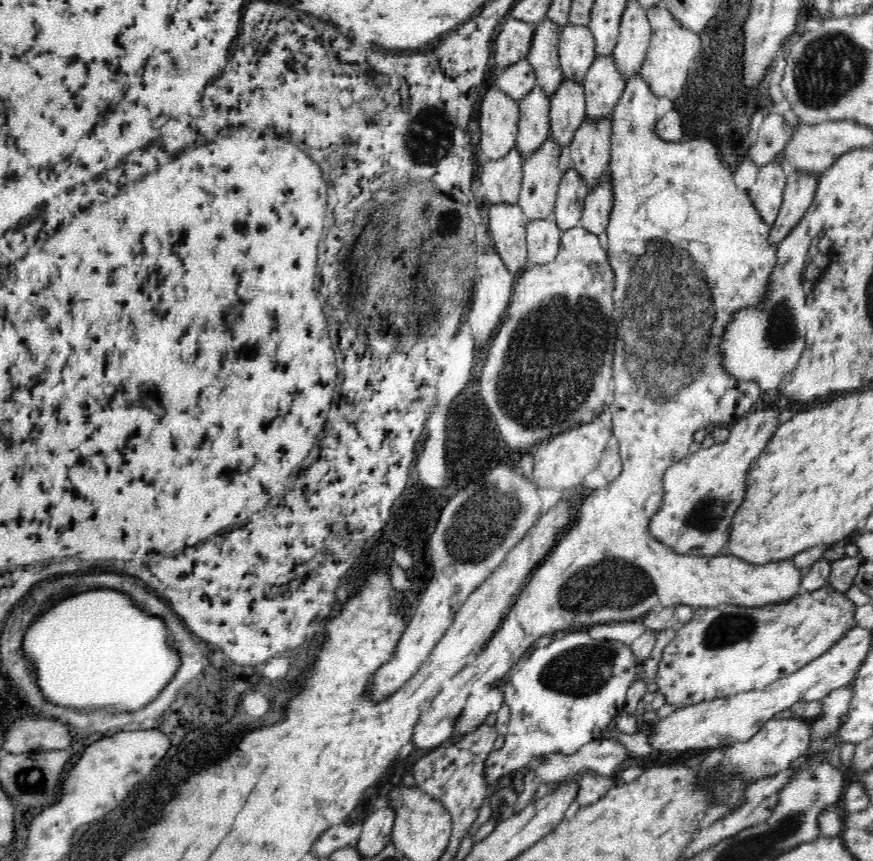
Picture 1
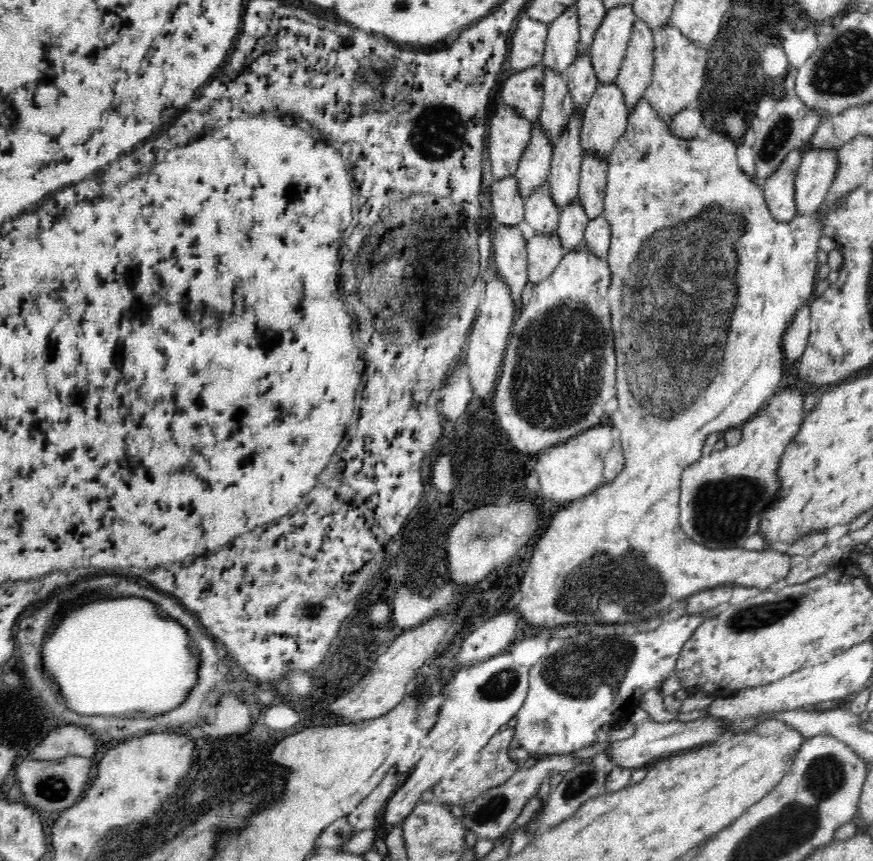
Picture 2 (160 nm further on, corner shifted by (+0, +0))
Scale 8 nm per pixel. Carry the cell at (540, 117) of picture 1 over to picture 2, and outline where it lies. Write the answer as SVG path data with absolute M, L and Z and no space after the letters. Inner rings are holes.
M539 120L532 122L532 137L518 162L515 174L519 195L523 200L530 196L532 190L546 186L546 182L549 182L553 146Z

